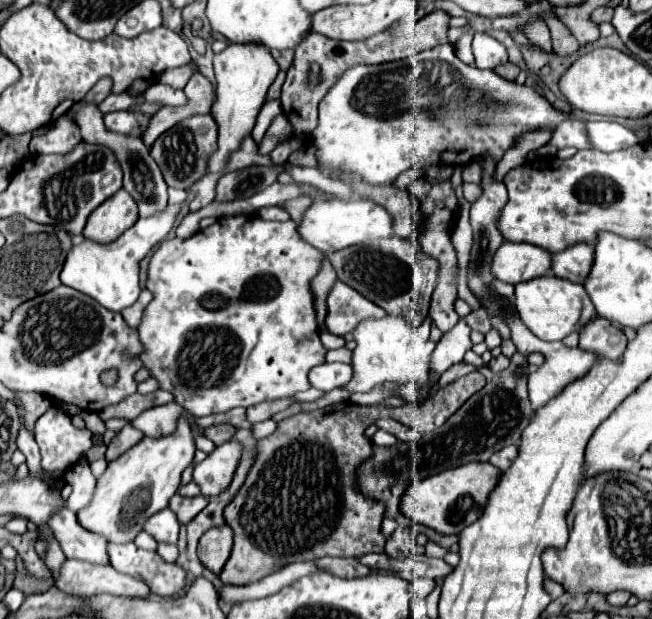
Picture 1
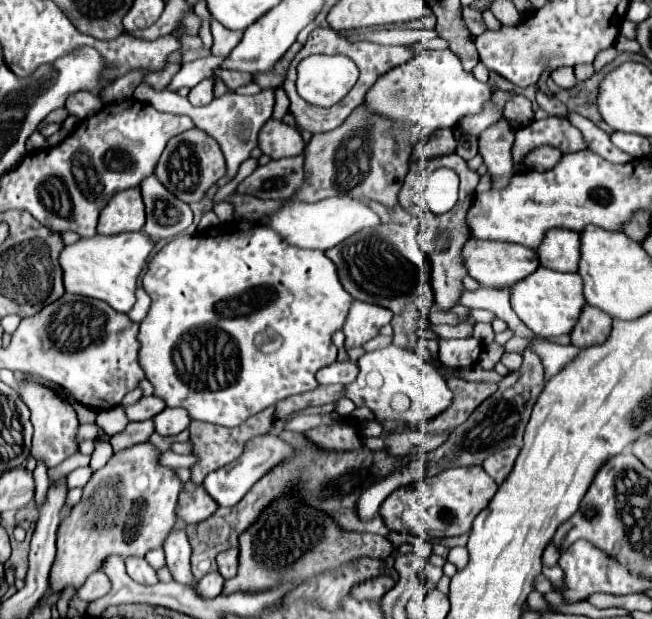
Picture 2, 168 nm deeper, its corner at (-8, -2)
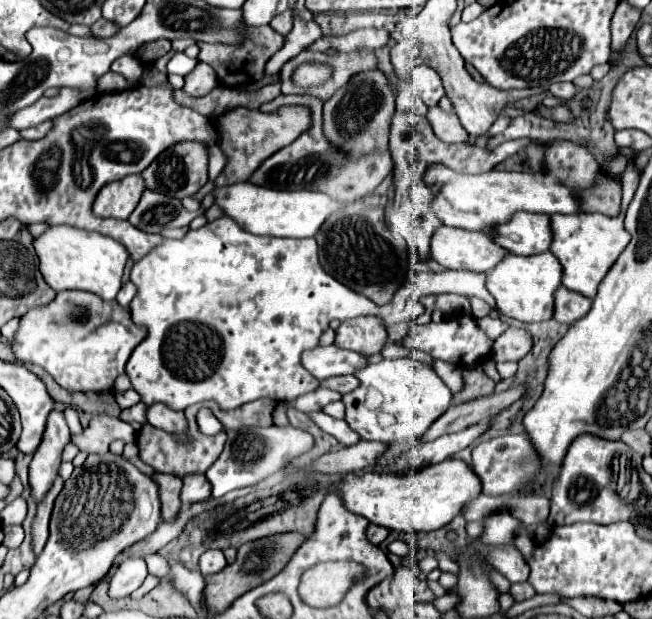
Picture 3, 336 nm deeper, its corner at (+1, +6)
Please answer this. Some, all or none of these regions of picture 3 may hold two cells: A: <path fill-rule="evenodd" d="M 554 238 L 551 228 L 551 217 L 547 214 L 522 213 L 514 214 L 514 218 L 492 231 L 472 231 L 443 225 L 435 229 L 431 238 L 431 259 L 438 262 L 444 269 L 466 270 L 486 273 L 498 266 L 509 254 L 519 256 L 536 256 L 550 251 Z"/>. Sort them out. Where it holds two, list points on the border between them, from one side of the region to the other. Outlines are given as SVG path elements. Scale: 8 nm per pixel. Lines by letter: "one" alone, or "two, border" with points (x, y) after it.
A: two, border (486, 232), (498, 242), (510, 253)

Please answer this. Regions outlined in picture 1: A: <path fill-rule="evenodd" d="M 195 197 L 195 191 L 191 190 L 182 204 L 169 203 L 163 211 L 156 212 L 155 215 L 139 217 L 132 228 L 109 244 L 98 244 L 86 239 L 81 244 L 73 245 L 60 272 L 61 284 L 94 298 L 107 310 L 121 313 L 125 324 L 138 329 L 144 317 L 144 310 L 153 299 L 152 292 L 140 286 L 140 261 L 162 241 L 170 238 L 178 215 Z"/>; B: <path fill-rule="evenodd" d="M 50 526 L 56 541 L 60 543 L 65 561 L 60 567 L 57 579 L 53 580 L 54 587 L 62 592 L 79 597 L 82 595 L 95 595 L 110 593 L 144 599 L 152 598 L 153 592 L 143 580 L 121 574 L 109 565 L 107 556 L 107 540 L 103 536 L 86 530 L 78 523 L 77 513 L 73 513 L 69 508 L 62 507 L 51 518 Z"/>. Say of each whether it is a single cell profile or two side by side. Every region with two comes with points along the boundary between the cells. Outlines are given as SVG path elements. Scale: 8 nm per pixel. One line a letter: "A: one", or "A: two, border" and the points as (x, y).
A: two, border (143, 289), (139, 296), (130, 305), (125, 307), (121, 313)
B: two, border (65, 557), (73, 556), (94, 563), (108, 564)

